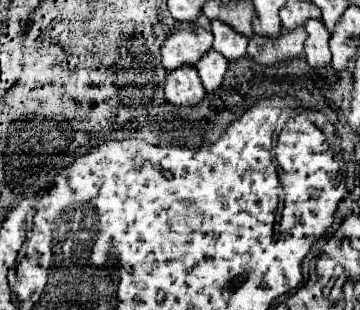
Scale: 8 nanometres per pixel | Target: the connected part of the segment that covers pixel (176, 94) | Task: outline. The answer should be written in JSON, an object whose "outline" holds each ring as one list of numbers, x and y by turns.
{"outline":[[186,64,168,72,164,94,166,100,176,106,196,106,206,96,206,90,196,68]]}

